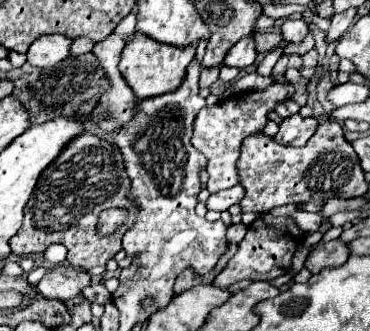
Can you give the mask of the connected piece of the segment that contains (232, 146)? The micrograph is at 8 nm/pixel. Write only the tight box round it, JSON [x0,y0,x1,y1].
[193,79,295,193]

